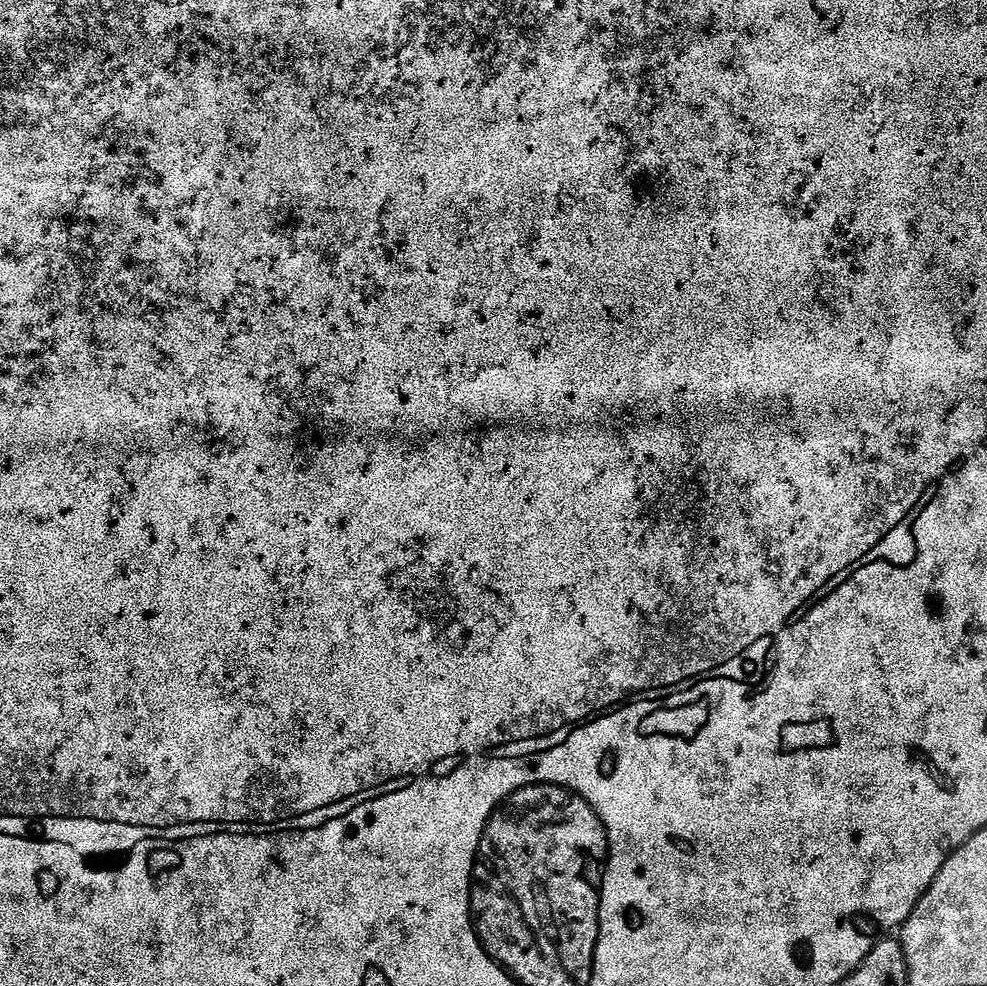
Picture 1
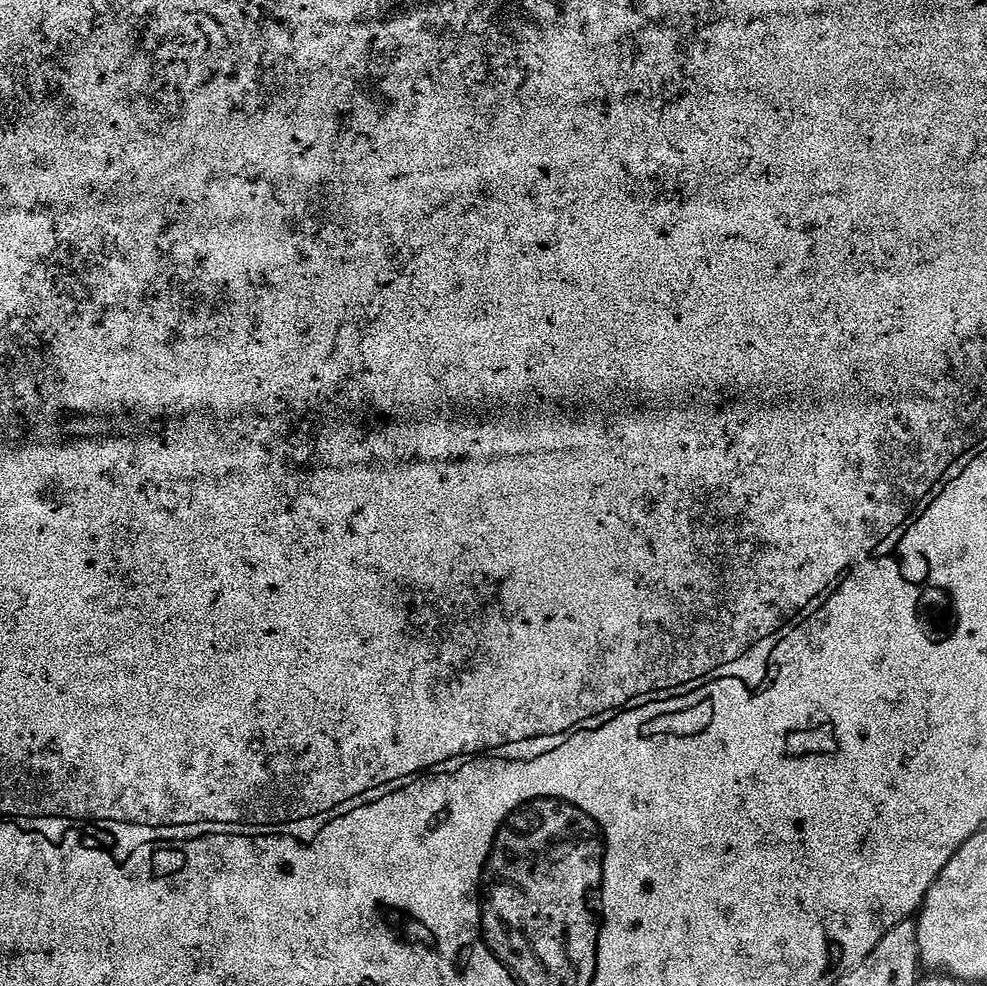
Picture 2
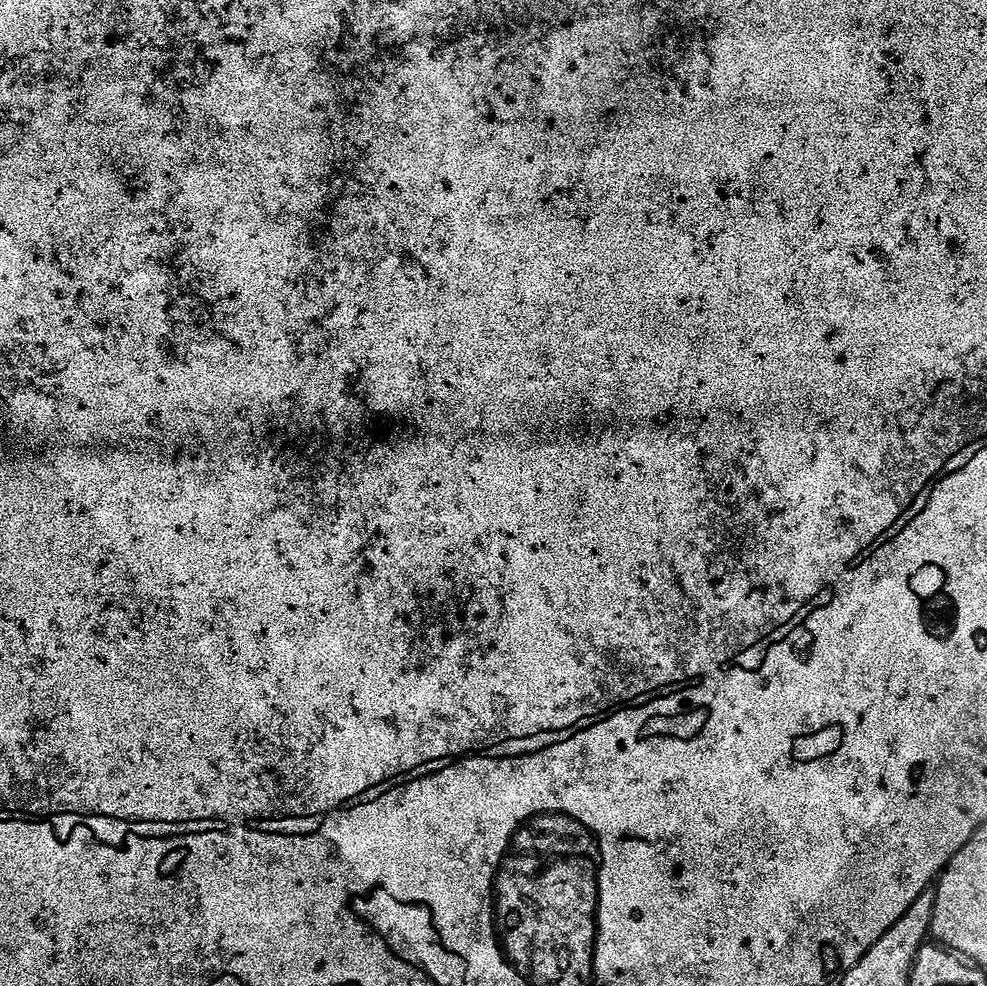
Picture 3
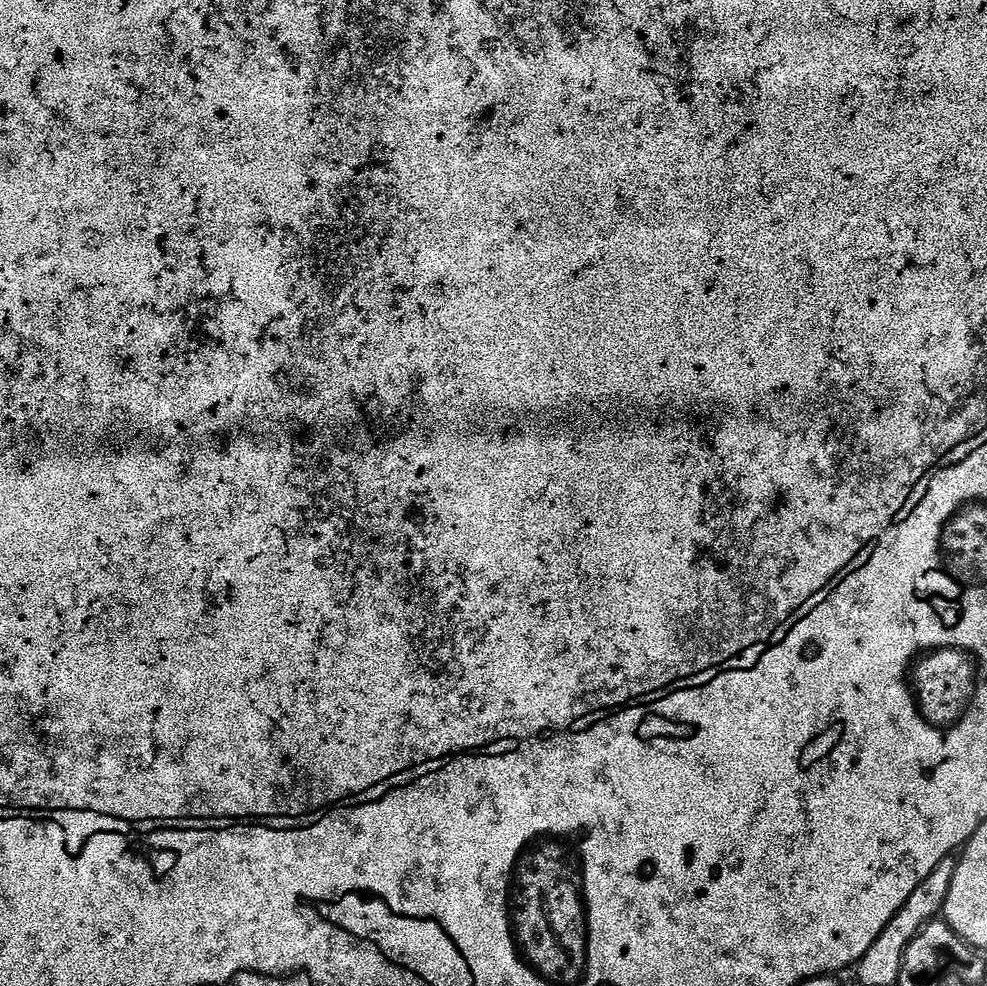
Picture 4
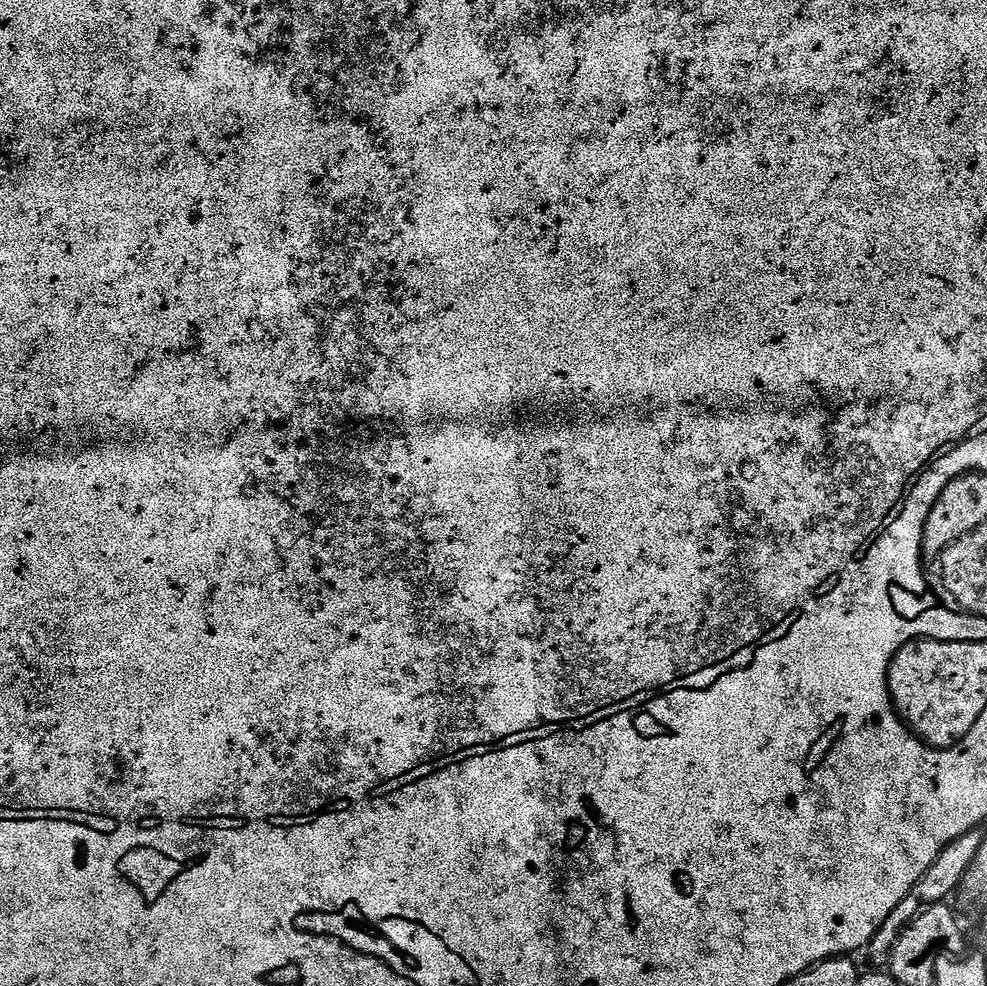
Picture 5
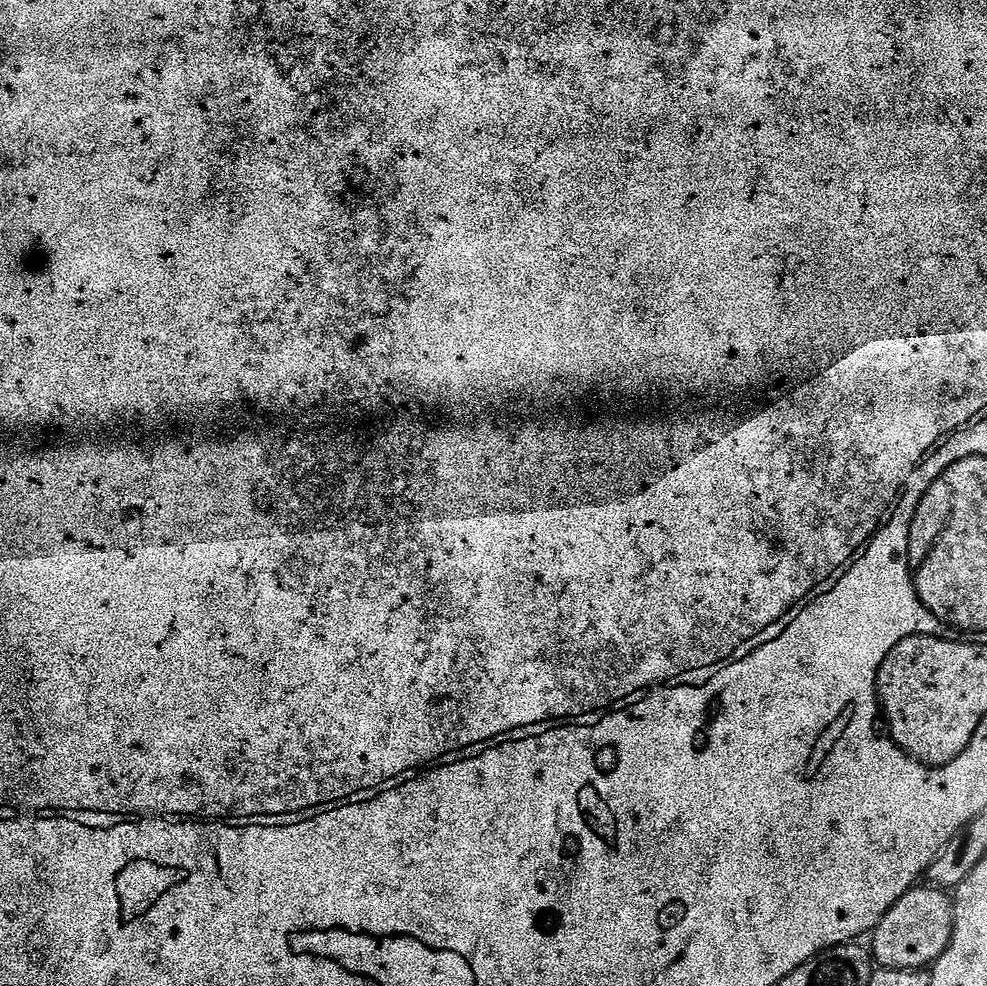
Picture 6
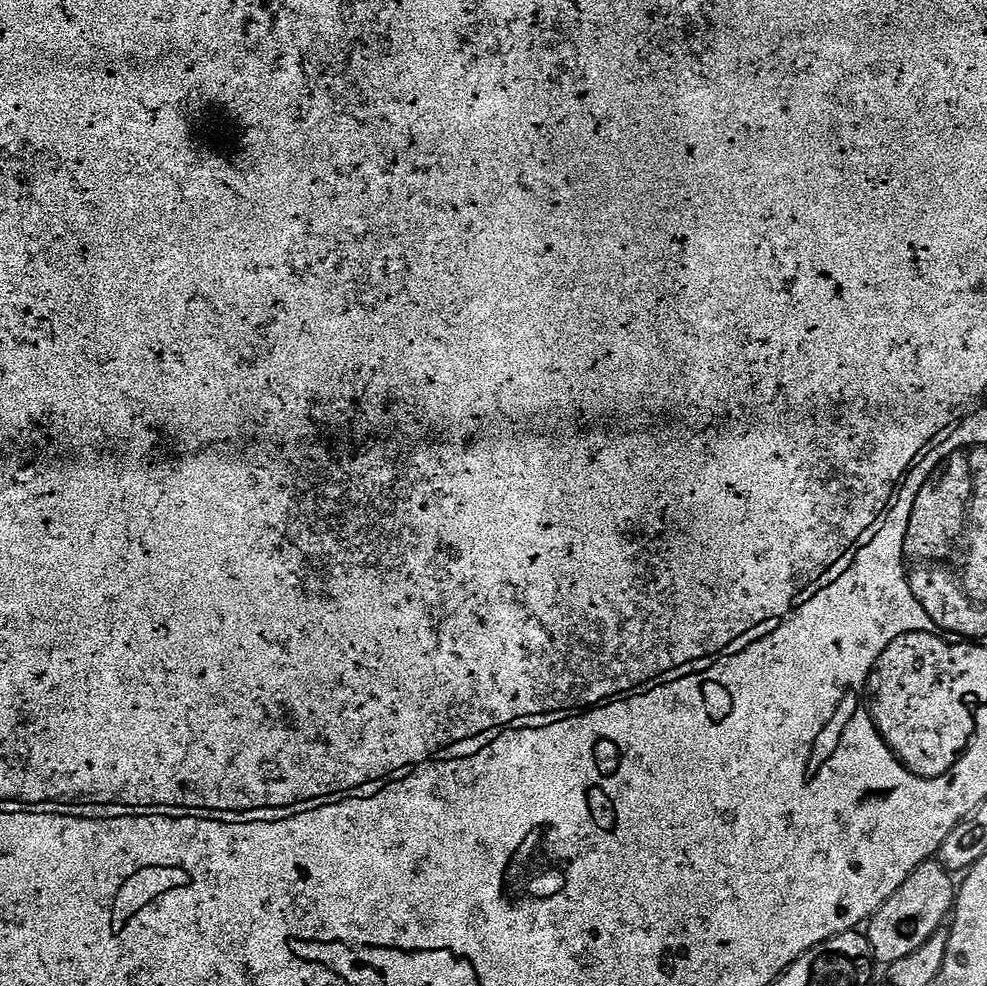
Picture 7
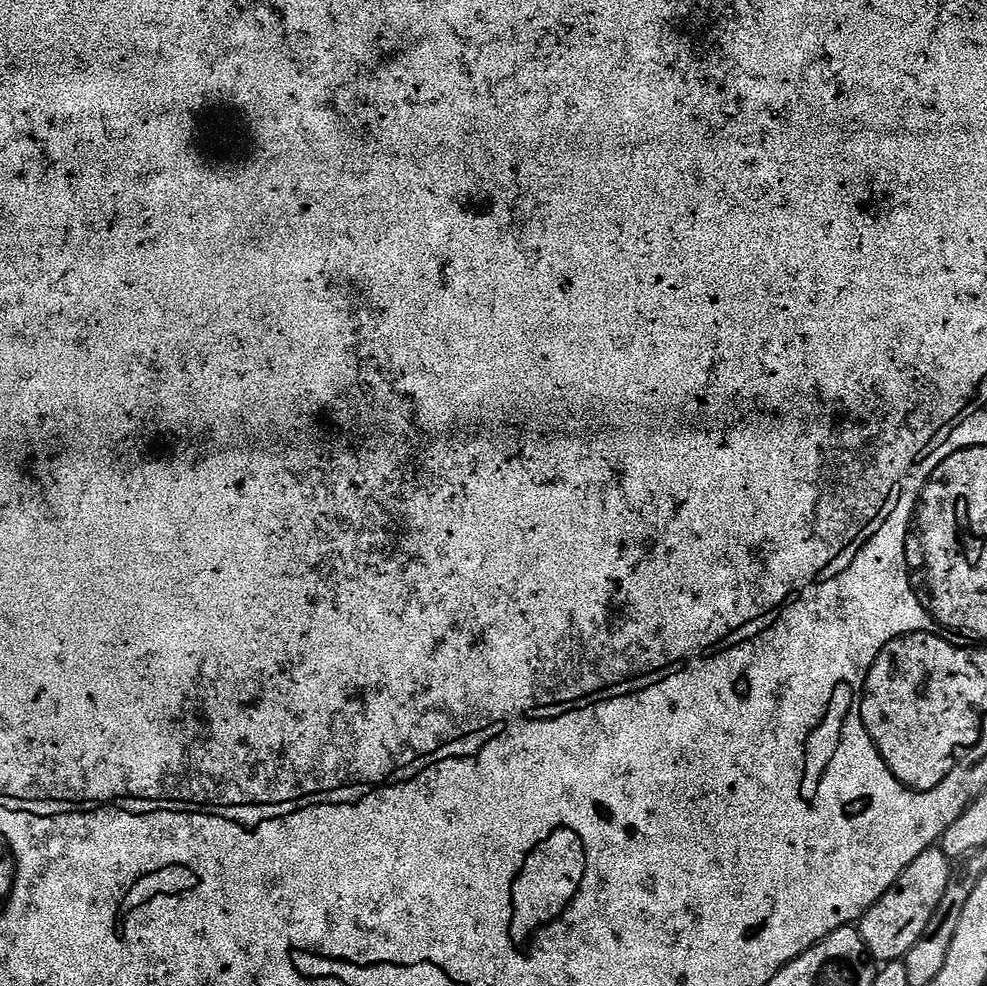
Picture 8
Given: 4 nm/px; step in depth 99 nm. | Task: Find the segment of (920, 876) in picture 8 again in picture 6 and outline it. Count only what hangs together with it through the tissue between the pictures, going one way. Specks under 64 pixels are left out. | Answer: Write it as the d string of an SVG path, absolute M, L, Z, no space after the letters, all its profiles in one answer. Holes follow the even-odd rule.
M917 886L898 898L871 933L870 951L875 963L882 968L927 969L948 949L952 941L952 913L954 900L939 886Z

